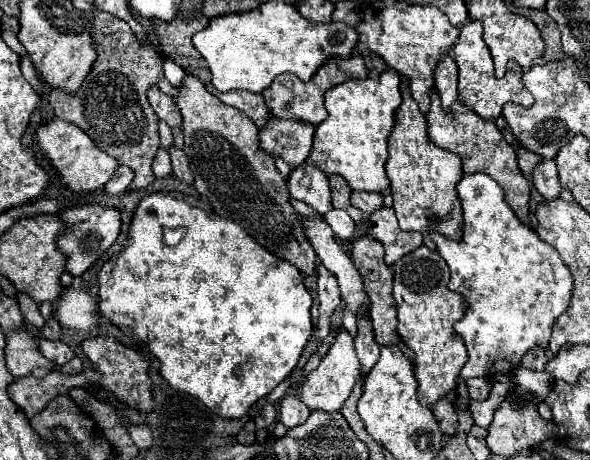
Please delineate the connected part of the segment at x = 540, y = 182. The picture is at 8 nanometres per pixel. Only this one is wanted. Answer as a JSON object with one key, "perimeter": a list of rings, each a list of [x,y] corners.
{"perimeter":[[[542,160],[542,164],[536,166],[532,172],[532,182],[534,182],[536,190],[544,196],[544,200],[558,198],[562,192],[554,160]]]}

